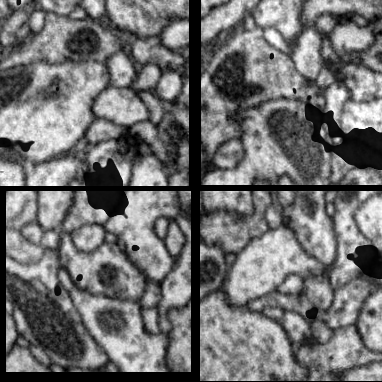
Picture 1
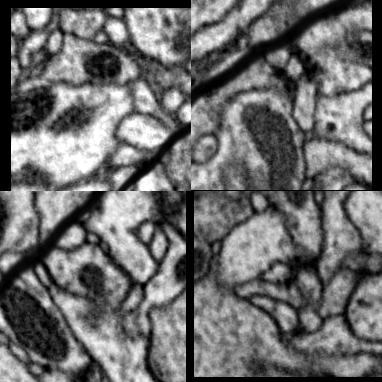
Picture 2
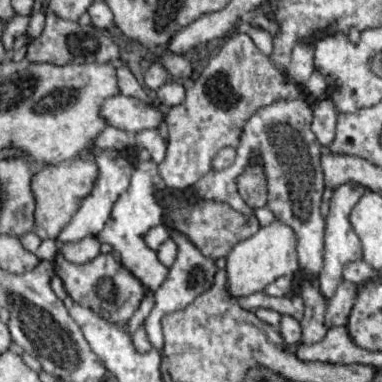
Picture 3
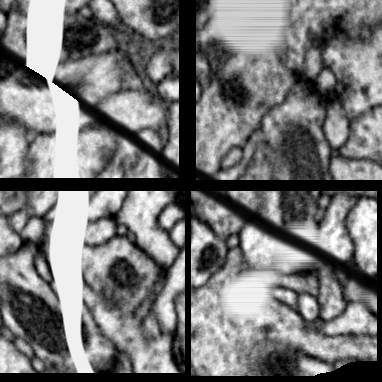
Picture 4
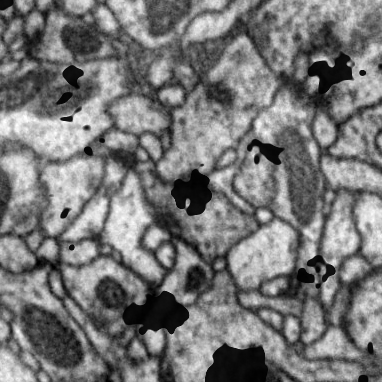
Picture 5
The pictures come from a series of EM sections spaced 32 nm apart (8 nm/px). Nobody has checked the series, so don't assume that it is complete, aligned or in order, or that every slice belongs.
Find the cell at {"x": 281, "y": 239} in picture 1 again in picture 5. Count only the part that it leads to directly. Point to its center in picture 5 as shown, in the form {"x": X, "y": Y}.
{"x": 272, "y": 251}

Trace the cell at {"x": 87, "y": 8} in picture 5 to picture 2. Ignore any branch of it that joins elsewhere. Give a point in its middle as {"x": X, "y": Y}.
{"x": 83, "y": 24}

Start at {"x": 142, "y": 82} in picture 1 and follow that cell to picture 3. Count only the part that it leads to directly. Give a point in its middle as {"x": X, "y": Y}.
{"x": 157, "y": 76}

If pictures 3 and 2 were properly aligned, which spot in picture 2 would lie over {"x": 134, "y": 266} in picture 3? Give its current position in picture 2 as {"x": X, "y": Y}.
{"x": 123, "y": 259}

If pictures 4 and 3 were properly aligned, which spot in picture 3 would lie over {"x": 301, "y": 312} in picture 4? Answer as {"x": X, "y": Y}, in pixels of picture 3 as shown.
{"x": 284, "y": 334}

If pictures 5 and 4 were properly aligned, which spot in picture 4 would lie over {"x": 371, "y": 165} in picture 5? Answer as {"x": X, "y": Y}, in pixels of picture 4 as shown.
{"x": 381, "y": 166}

